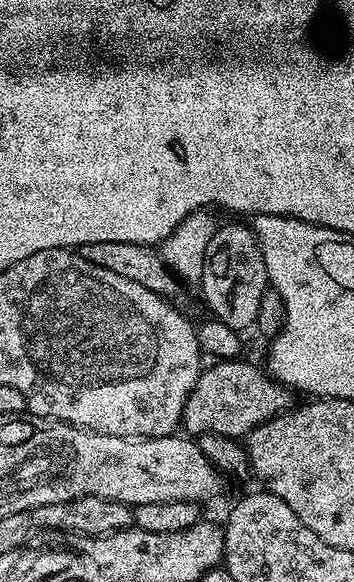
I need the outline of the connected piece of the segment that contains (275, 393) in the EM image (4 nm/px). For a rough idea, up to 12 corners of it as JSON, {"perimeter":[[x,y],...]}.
{"perimeter":[[260,365],[202,369],[181,413],[189,436],[244,439],[294,405]]}

